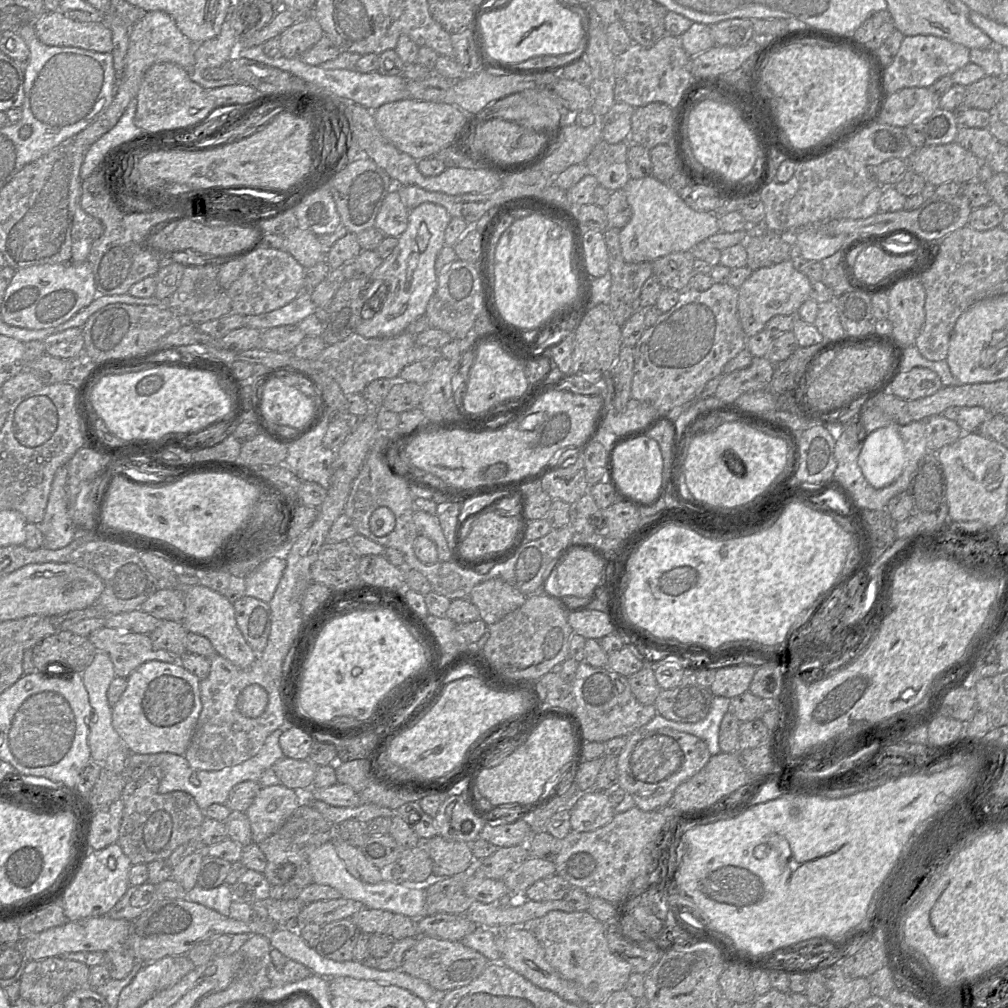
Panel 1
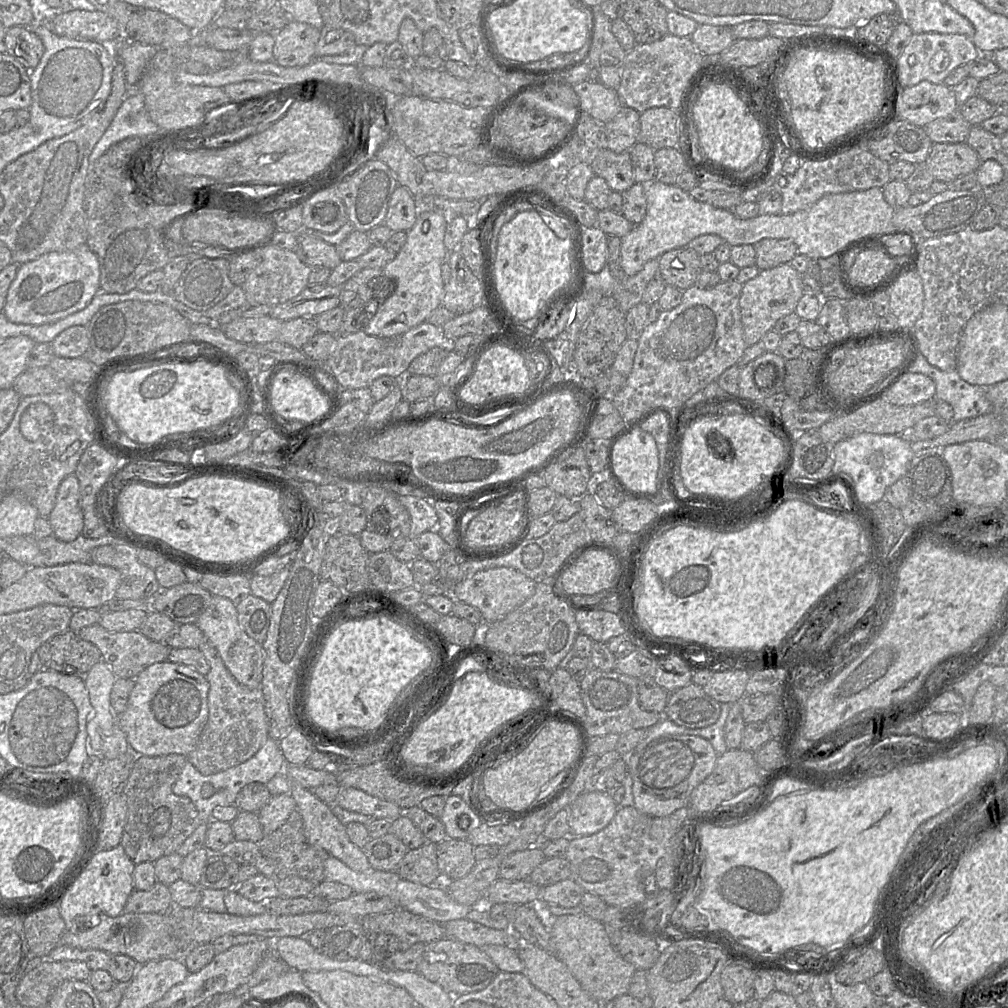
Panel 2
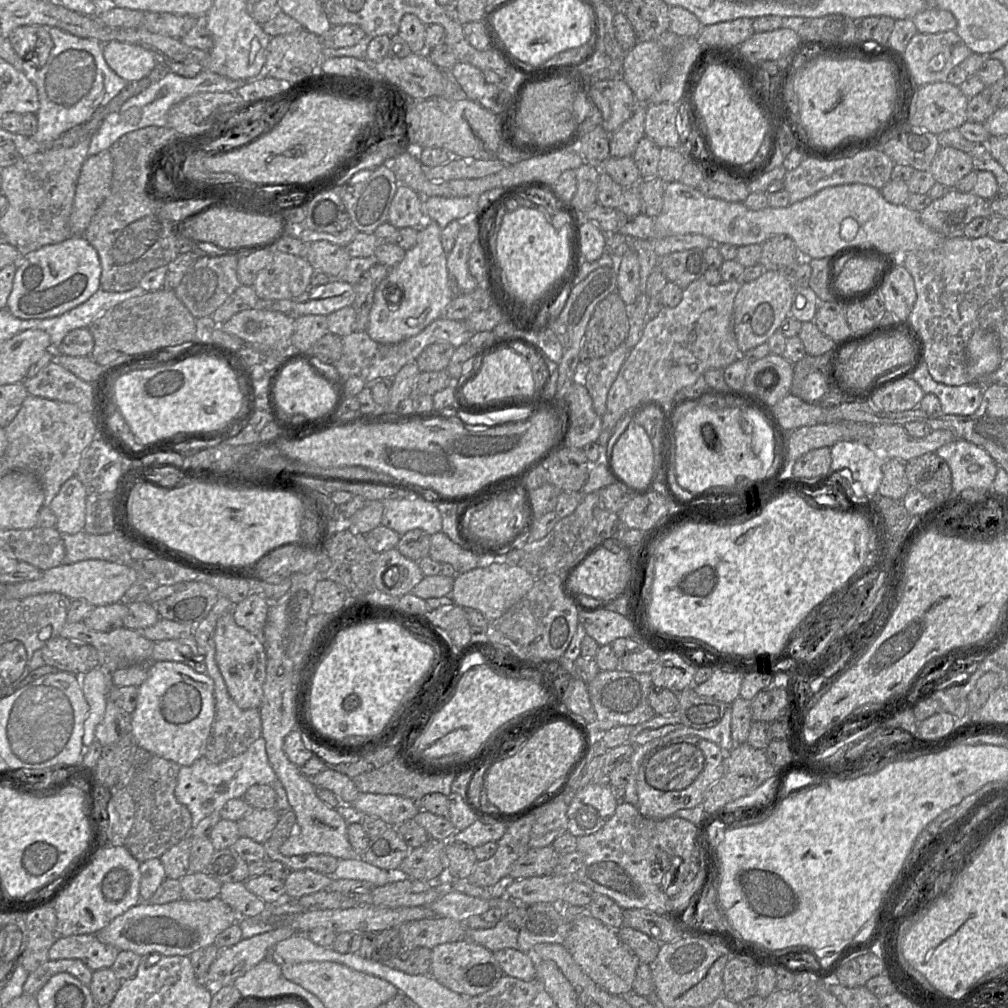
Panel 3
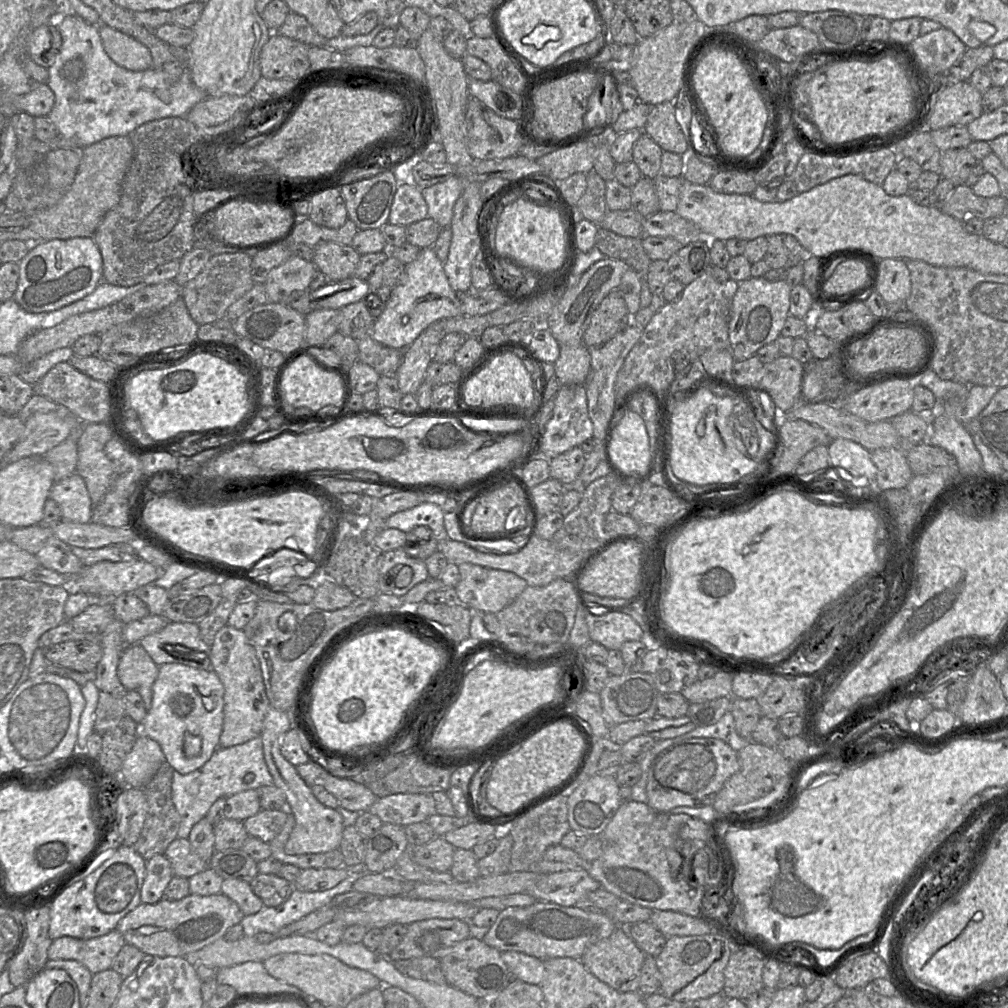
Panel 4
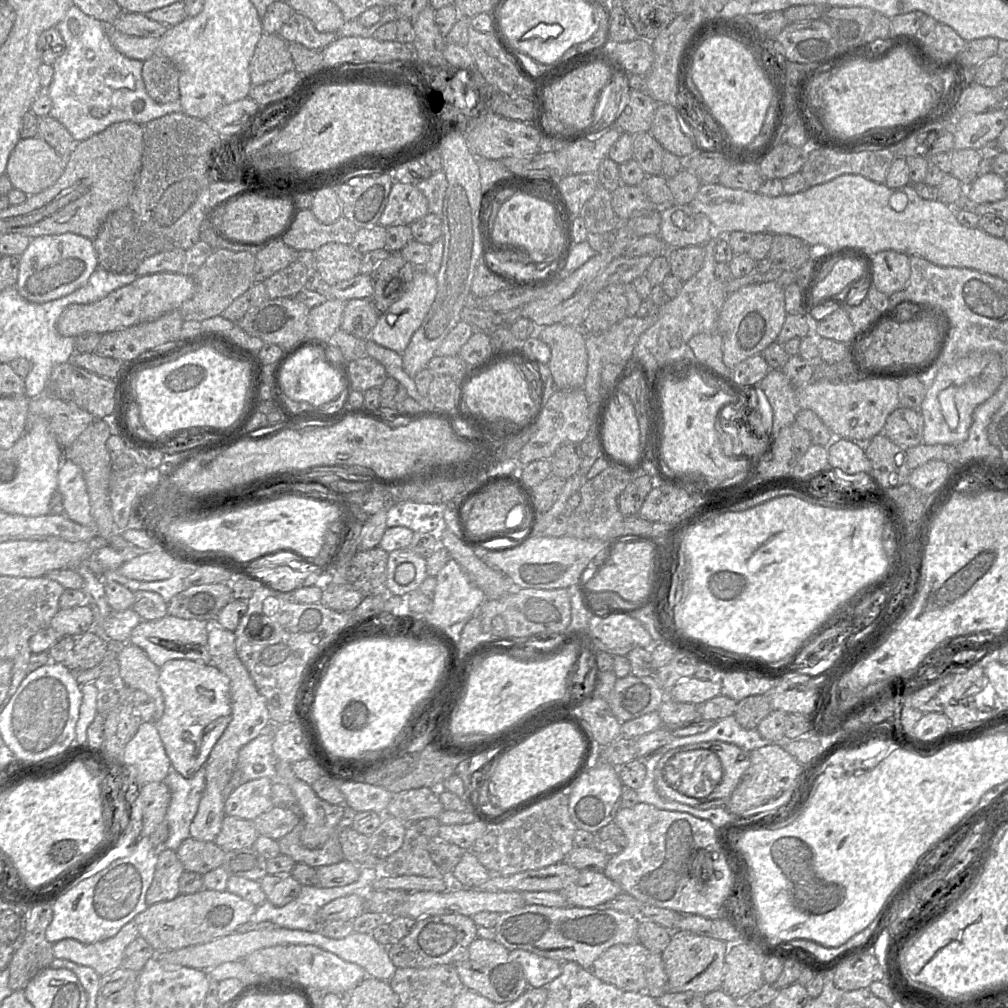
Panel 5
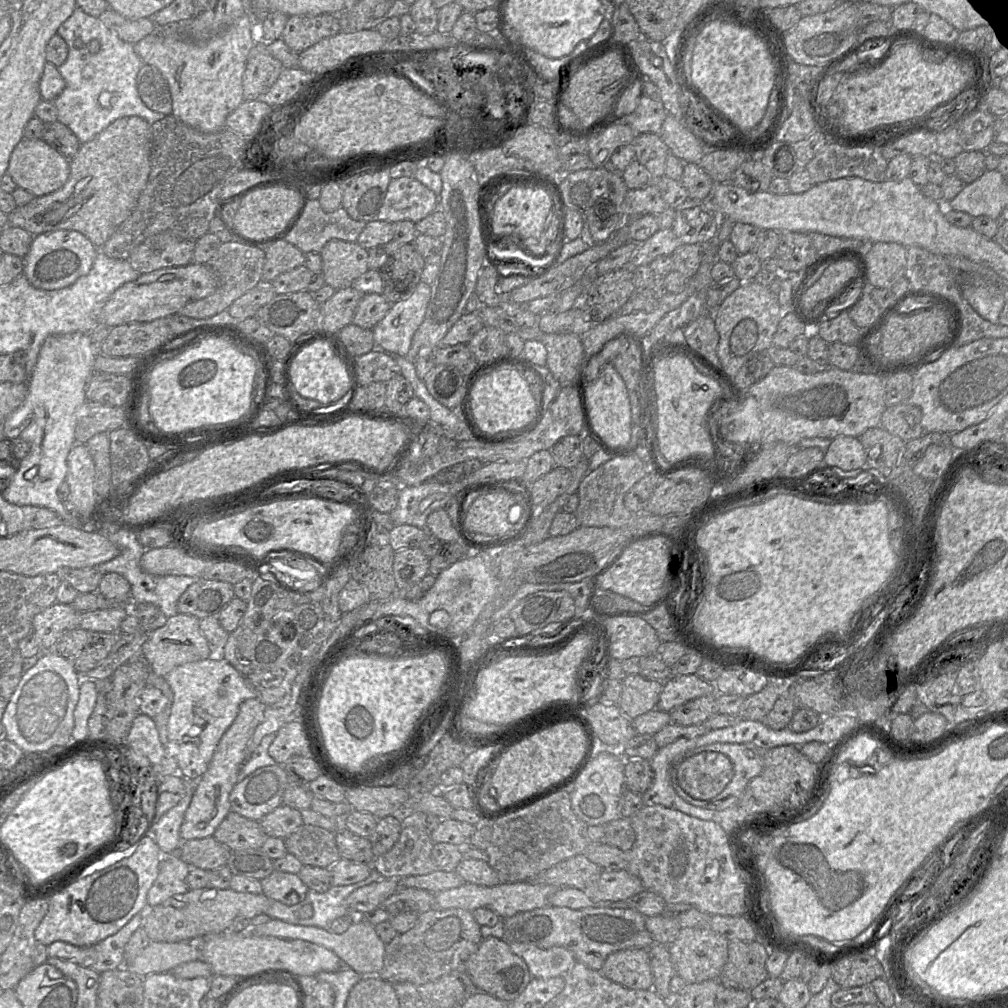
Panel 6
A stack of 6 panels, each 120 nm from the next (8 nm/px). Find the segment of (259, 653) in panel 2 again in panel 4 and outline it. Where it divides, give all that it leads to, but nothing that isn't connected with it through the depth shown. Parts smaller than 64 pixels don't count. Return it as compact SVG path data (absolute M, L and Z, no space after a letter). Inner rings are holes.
M228 624L215 635L209 648L210 668L224 686L224 720L219 747L228 748L243 744L261 735L268 712L258 658L243 629Z

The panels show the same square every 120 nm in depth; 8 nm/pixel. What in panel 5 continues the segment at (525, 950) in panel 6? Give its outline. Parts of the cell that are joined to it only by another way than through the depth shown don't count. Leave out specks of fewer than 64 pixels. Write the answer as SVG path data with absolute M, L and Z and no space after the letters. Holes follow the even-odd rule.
M524 950L509 952L511 960L522 967L528 987L546 987L561 973L562 962L545 958Z

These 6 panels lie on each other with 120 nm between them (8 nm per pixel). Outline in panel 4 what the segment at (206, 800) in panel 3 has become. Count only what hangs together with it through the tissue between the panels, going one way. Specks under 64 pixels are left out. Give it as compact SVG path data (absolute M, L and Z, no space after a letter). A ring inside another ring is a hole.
M261 736L228 748L218 747L205 764L188 774L173 770L172 801L181 817L177 838L188 838L193 826L205 818L217 799L270 785L273 778L265 762Z

